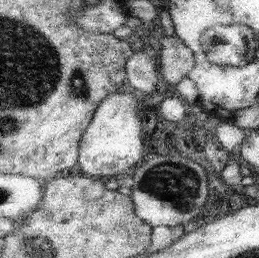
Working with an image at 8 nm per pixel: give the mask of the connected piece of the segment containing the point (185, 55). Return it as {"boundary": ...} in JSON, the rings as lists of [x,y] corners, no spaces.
{"boundary":[[[177,36],[161,39],[160,73],[169,84],[179,84],[195,68],[194,52]]]}

